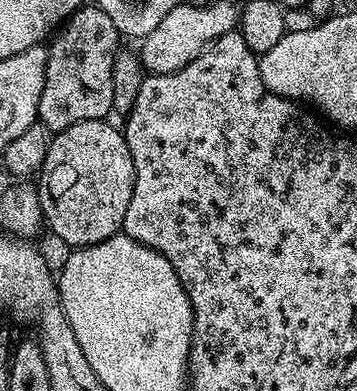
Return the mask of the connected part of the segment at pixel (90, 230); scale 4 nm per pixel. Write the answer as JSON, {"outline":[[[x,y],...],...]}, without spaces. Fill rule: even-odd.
{"outline":[[[78,121],[78,125],[70,125],[64,131],[55,132],[50,149],[46,153],[46,161],[38,176],[40,208],[46,227],[49,227],[68,249],[98,245],[121,234],[126,209],[130,206],[130,197],[134,193],[135,176],[134,157],[130,157],[124,132],[119,126],[115,127],[112,121]]]}

